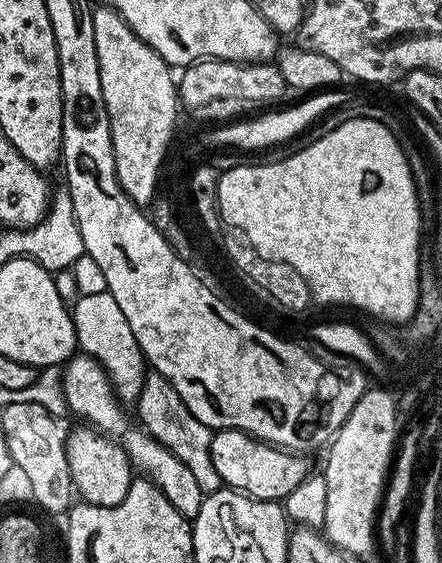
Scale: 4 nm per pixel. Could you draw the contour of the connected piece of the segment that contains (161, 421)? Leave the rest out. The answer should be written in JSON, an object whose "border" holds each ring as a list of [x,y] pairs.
{"border":[[[152,369],[145,374],[143,388],[134,404],[134,410],[138,413],[141,421],[139,424],[144,431],[151,434],[156,441],[162,443],[176,458],[186,464],[206,495],[216,492],[223,486],[221,477],[214,470],[213,460],[210,459],[213,430],[191,415],[190,409],[182,402],[178,391],[160,372]]]}

